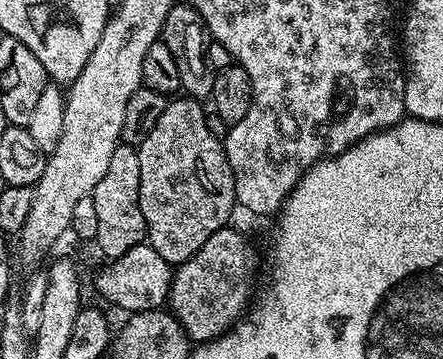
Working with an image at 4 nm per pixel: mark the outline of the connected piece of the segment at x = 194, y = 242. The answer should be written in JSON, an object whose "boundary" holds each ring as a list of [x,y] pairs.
{"boundary":[[[174,97],[169,100],[160,113],[152,133],[137,144],[140,157],[140,213],[144,213],[146,237],[152,249],[172,265],[188,261],[216,233],[216,229],[231,222],[230,214],[236,211],[234,198],[234,178],[228,165],[223,140],[210,132],[206,124],[206,111],[201,102],[189,97]]]}

